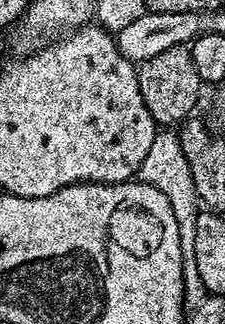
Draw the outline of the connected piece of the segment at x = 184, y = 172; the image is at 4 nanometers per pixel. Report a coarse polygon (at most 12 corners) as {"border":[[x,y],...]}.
{"border":[[173,129],[155,133],[137,177],[176,212],[185,273],[196,275],[200,203]]}

